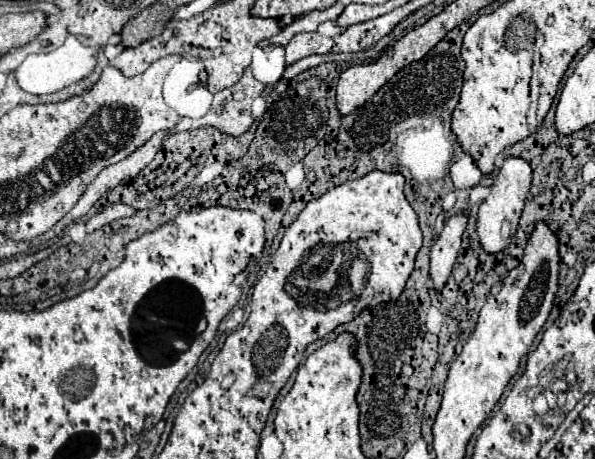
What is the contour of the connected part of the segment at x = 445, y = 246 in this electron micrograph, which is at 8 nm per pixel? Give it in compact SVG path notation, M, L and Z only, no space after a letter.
M466 214L452 216L440 232L438 242L434 242L434 246L430 248L430 282L434 290L444 288L446 280L450 278L452 266L460 252L460 240L466 228L466 220Z

